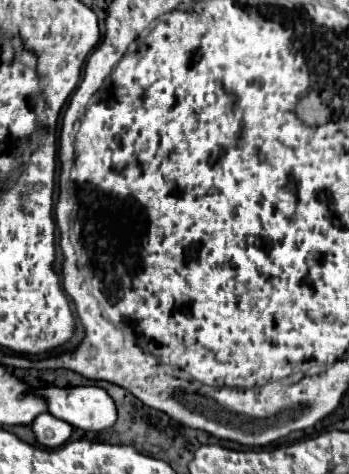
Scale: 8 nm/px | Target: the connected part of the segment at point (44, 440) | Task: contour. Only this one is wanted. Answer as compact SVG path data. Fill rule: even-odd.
M43 412L39 414L33 424L31 424L31 430L35 434L35 440L41 444L41 446L47 446L47 448L59 448L63 446L69 436L71 436L71 426L63 420L57 420L55 416Z

